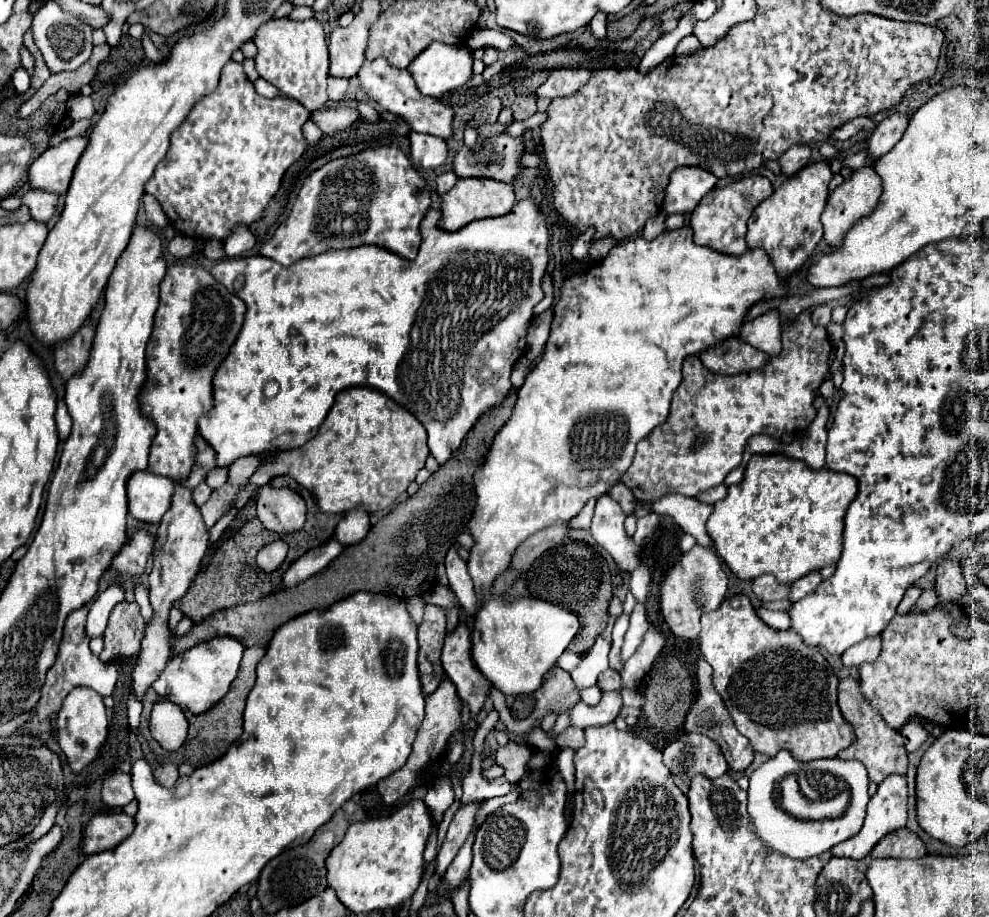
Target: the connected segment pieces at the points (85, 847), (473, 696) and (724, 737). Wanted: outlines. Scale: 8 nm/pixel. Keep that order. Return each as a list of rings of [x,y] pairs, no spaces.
[[[101,812],[91,818],[85,828],[81,850],[83,854],[97,854],[119,846],[135,828],[135,818],[125,812]]]
[[[459,624],[451,636],[445,638],[441,662],[447,678],[457,686],[459,698],[463,698],[469,704],[471,710],[471,734],[477,730],[477,712],[481,710],[487,692],[491,688],[491,682],[475,668],[471,656],[469,656],[469,630],[467,626]]]
[[[699,658],[699,662],[697,662],[697,690],[699,690],[699,694],[697,694],[697,700],[693,702],[693,708],[689,710],[689,716],[685,720],[685,730],[699,732],[699,734],[705,734],[711,740],[715,740],[721,746],[729,768],[737,770],[737,772],[745,772],[753,762],[753,748],[751,748],[749,740],[737,732],[721,696],[713,688],[713,670],[703,658]]]

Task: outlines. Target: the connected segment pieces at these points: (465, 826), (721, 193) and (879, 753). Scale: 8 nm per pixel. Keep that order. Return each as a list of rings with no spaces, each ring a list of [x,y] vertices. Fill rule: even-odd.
[[[471,802],[467,806],[461,806],[455,812],[455,816],[451,820],[451,826],[447,830],[445,842],[443,842],[443,846],[439,850],[439,856],[437,856],[437,874],[443,874],[447,870],[447,866],[453,862],[453,858],[457,856],[461,846],[473,834],[479,810],[481,810],[481,802]]]
[[[753,174],[751,178],[743,178],[739,182],[733,182],[725,188],[711,190],[701,204],[691,214],[691,230],[693,230],[693,242],[709,246],[715,252],[729,254],[729,256],[743,256],[747,252],[745,244],[745,232],[747,232],[747,220],[753,214],[753,210],[767,200],[773,194],[773,186],[767,178]]]
[[[851,676],[839,680],[839,708],[841,708],[843,718],[853,726],[857,740],[849,748],[841,750],[837,756],[843,758],[843,760],[863,762],[867,772],[869,772],[871,782],[881,782],[889,774],[905,774],[905,770],[907,770],[907,750],[905,750],[901,734],[897,730],[891,730],[877,716],[877,712],[873,712],[873,708],[869,708],[869,702],[865,698],[861,698],[859,682]]]

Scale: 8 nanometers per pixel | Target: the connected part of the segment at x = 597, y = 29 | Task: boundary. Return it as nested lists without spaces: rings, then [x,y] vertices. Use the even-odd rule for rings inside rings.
[[[597,12],[597,16],[593,16],[593,20],[591,20],[591,30],[593,30],[595,38],[603,38],[607,32],[607,14]]]

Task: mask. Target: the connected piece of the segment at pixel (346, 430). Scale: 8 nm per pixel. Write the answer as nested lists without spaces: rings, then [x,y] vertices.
[[[355,386],[337,394],[315,438],[301,448],[277,450],[267,456],[251,482],[263,486],[271,478],[287,474],[315,496],[321,512],[337,514],[355,508],[377,512],[407,490],[419,468],[425,466],[427,456],[427,434],[413,414],[375,388]]]

